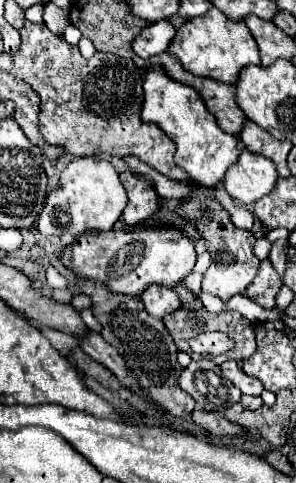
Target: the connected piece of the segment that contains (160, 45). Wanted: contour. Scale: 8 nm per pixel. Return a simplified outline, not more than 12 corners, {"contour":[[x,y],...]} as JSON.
{"contour":[[170,20],[148,24],[134,52],[150,58],[168,50],[176,36]]}

